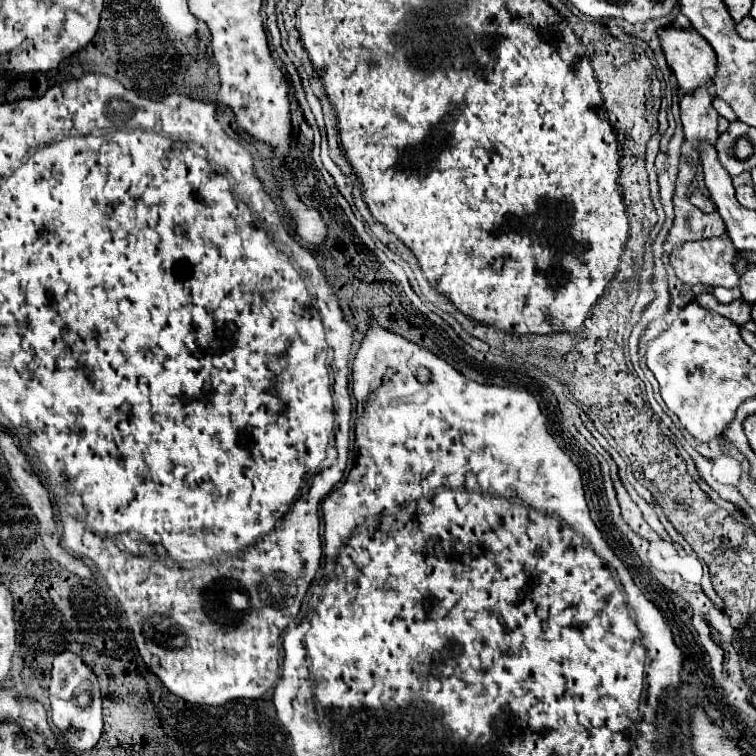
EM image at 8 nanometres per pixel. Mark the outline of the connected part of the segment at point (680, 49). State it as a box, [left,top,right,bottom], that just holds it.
[659,27,717,95]

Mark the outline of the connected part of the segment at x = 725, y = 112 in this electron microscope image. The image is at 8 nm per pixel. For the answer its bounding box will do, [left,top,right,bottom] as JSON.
[713,99,737,121]

